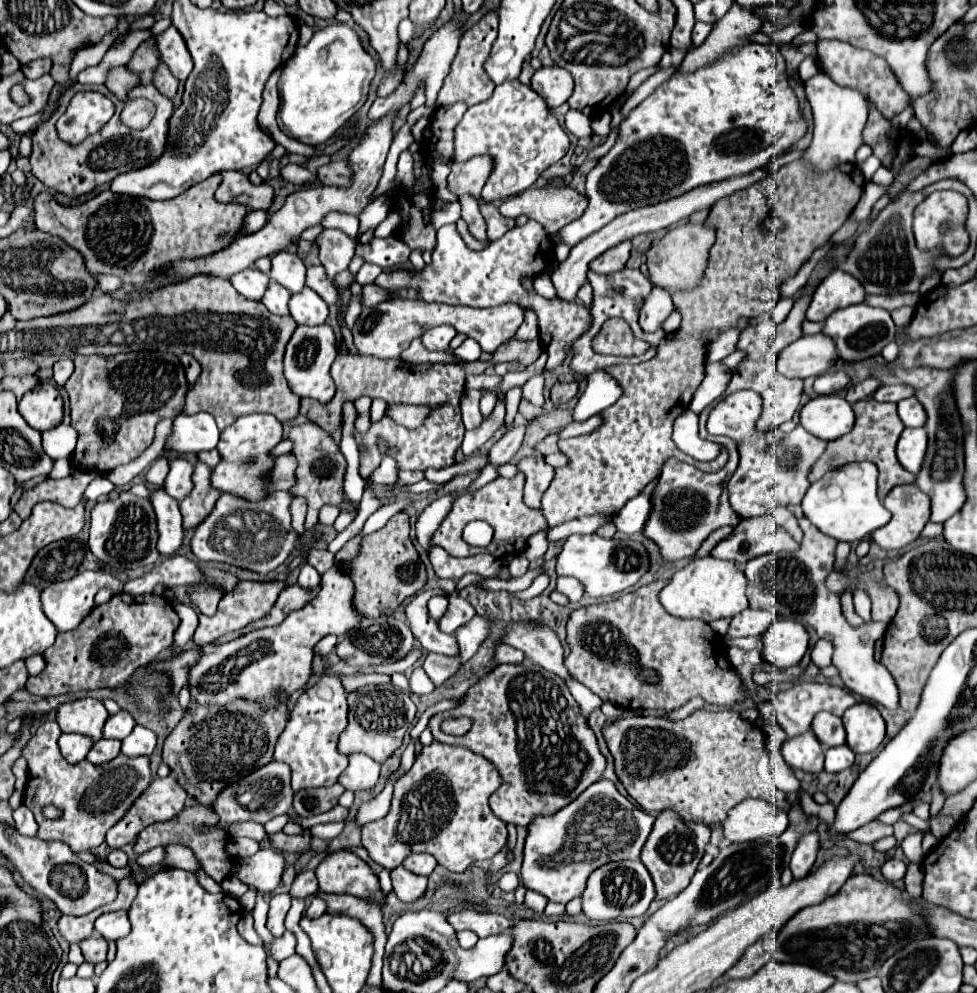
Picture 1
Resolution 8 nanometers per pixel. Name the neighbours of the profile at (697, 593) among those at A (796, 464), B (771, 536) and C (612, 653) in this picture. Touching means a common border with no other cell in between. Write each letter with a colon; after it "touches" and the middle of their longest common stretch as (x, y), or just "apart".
A: apart
B: touches (726, 559)
C: touches (673, 614)

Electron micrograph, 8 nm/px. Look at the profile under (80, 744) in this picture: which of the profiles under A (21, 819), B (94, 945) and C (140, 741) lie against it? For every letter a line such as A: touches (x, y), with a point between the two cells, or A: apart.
A: apart
B: apart
C: apart

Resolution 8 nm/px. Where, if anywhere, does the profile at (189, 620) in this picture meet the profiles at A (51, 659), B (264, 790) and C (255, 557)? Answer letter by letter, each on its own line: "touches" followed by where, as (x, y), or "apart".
A: touches (179, 622)
B: apart
C: apart

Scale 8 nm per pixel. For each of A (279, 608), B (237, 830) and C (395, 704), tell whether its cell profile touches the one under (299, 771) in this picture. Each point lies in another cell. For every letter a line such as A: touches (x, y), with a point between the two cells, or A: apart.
A: apart
B: apart
C: touches (344, 729)

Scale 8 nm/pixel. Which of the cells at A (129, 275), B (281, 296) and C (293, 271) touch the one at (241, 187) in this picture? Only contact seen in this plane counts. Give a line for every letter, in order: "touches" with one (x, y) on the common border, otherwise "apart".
A: touches (222, 201)
B: apart
C: apart

